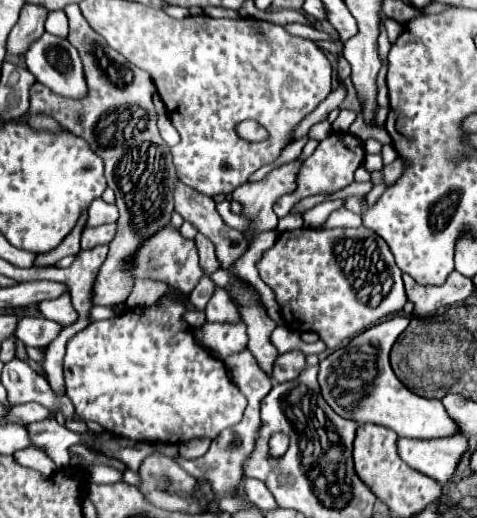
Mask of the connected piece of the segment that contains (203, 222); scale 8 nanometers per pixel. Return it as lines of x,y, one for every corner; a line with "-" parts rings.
175,181
175,211
189,223
193,223
199,233
207,235
217,249
221,267
227,269
235,259
243,255
243,237
237,229
227,227
215,211
215,201
199,191
187,187
181,181

